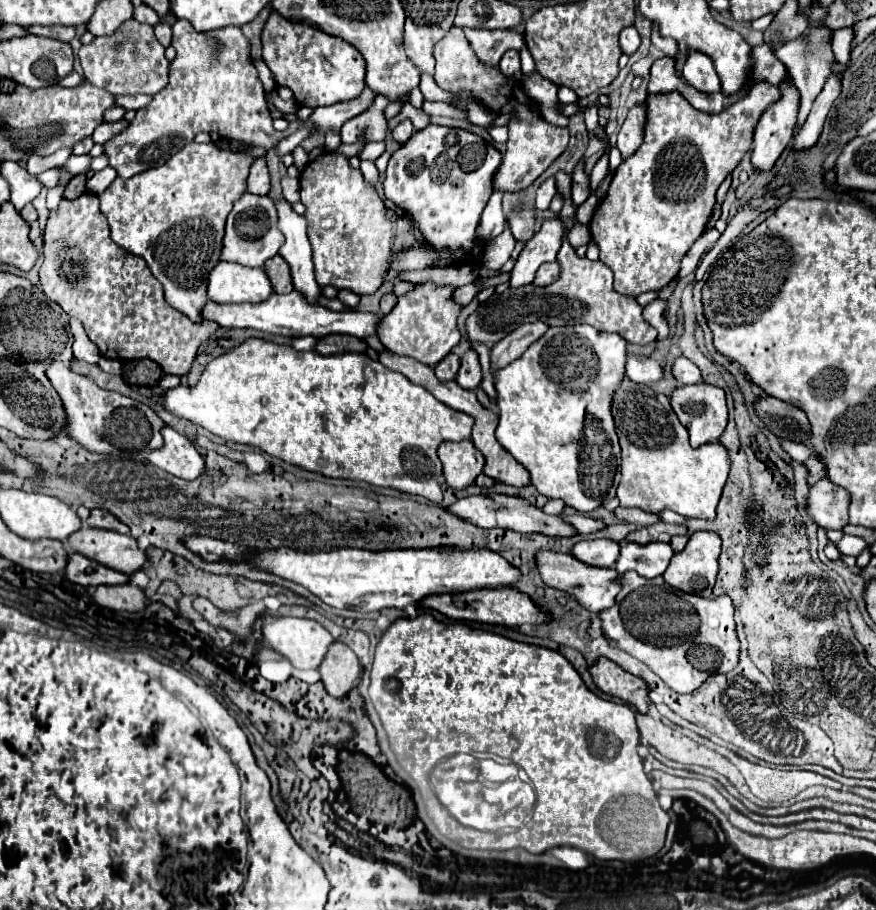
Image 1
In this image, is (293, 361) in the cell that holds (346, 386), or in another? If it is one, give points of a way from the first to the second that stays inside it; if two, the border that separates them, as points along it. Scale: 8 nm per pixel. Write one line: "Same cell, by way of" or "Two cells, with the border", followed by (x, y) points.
Same cell, by way of (342, 383), (338, 367)

